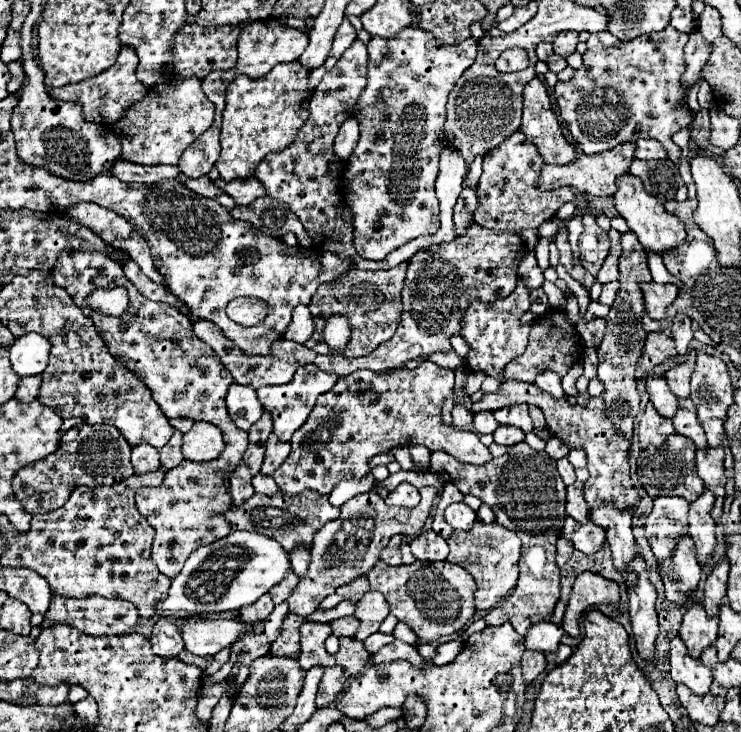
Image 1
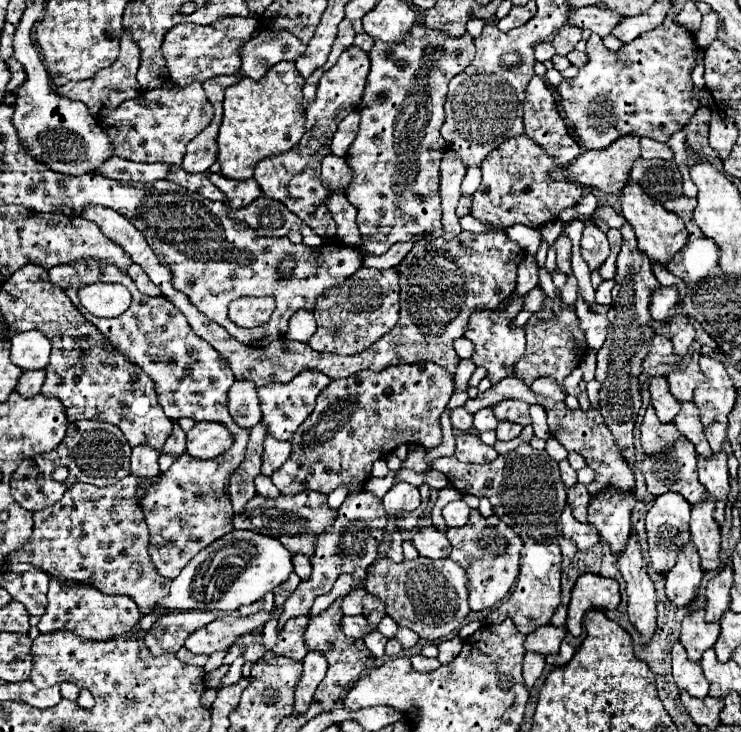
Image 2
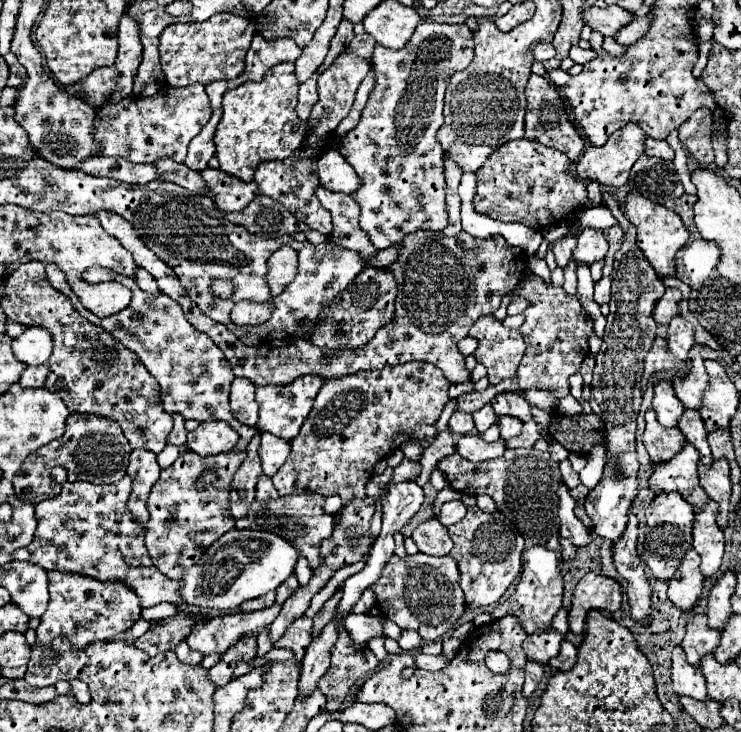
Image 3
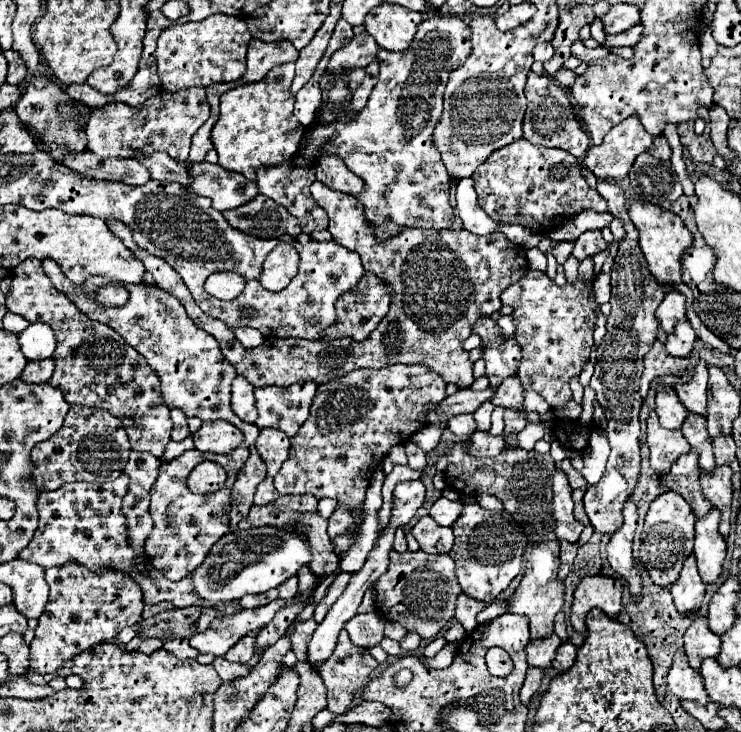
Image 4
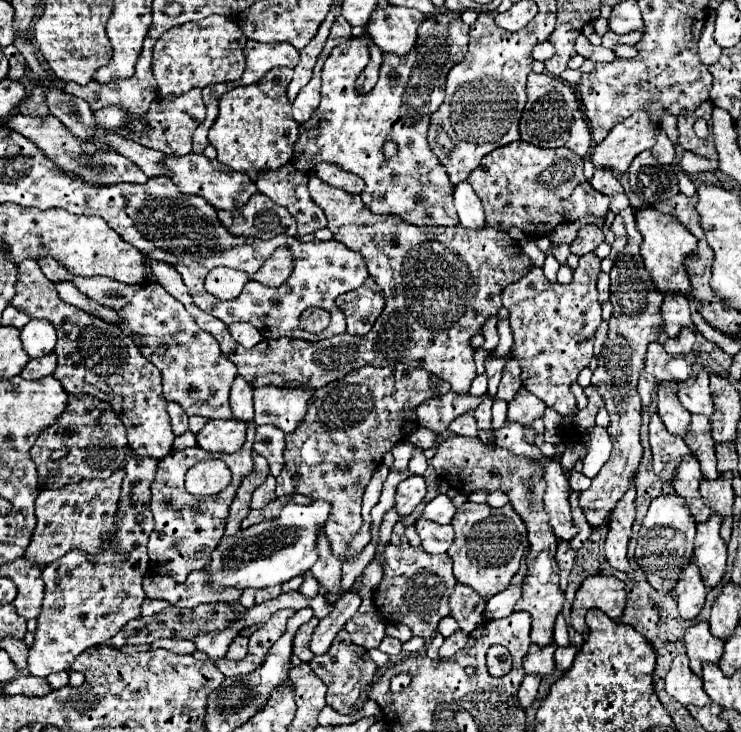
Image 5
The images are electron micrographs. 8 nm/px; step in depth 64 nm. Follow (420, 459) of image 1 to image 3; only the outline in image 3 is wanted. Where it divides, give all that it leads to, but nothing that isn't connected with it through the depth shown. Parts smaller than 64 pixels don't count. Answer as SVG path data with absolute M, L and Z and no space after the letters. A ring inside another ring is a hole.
M402 460L402 462L394 468L392 480L384 486L384 494L386 494L388 486L392 486L392 484L396 484L396 482L404 482L404 480L416 480L418 476L420 476L420 464L410 462L410 460Z

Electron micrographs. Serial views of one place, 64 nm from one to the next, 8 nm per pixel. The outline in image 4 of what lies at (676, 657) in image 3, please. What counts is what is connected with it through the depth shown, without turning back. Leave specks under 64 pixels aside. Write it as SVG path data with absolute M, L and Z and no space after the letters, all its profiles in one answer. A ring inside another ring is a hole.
M678 650L674 654L674 662L672 662L672 668L668 672L668 690L678 700L694 700L694 702L704 704L704 706L710 702L710 698L704 690L702 676L690 668L684 650Z

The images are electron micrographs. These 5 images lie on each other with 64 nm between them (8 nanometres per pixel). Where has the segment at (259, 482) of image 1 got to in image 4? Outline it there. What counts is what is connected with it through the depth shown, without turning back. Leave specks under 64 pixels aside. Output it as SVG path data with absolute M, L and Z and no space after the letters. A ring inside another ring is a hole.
M266 476L260 486L256 488L256 496L254 496L254 506L266 506L270 502L274 502L278 498L278 492L274 488L274 482L270 476Z

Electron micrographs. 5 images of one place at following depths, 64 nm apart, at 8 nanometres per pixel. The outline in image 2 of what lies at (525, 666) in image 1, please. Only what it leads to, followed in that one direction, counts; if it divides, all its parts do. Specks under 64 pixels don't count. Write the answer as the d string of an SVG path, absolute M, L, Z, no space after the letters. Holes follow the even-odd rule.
M526 652L524 656L524 684L528 690L534 688L536 680L540 678L542 670L544 670L544 656L540 654L534 654L534 652Z

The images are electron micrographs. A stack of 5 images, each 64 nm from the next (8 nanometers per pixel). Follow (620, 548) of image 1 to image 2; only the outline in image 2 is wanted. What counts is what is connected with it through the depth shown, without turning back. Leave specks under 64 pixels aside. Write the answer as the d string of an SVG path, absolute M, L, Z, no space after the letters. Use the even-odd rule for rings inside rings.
M600 492L600 496L592 496L588 504L588 522L594 524L600 532L600 538L606 540L612 548L612 554L618 554L630 536L632 524L630 524L630 512L636 502L634 492L628 492L628 496L620 496L620 492Z

